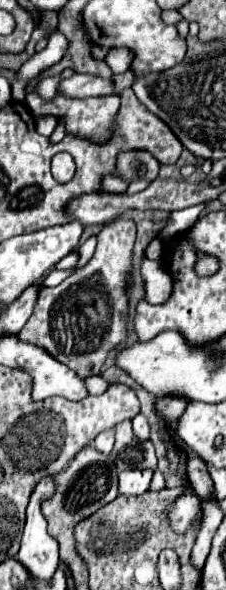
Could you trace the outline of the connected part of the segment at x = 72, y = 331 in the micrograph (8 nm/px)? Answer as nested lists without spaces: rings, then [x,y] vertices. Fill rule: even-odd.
[[[119,217],[97,233],[97,249],[91,261],[77,269],[57,287],[43,287],[31,319],[21,329],[23,341],[43,345],[57,361],[65,363],[79,377],[97,375],[111,353],[131,329],[127,319],[127,273],[135,243],[135,221]]]

